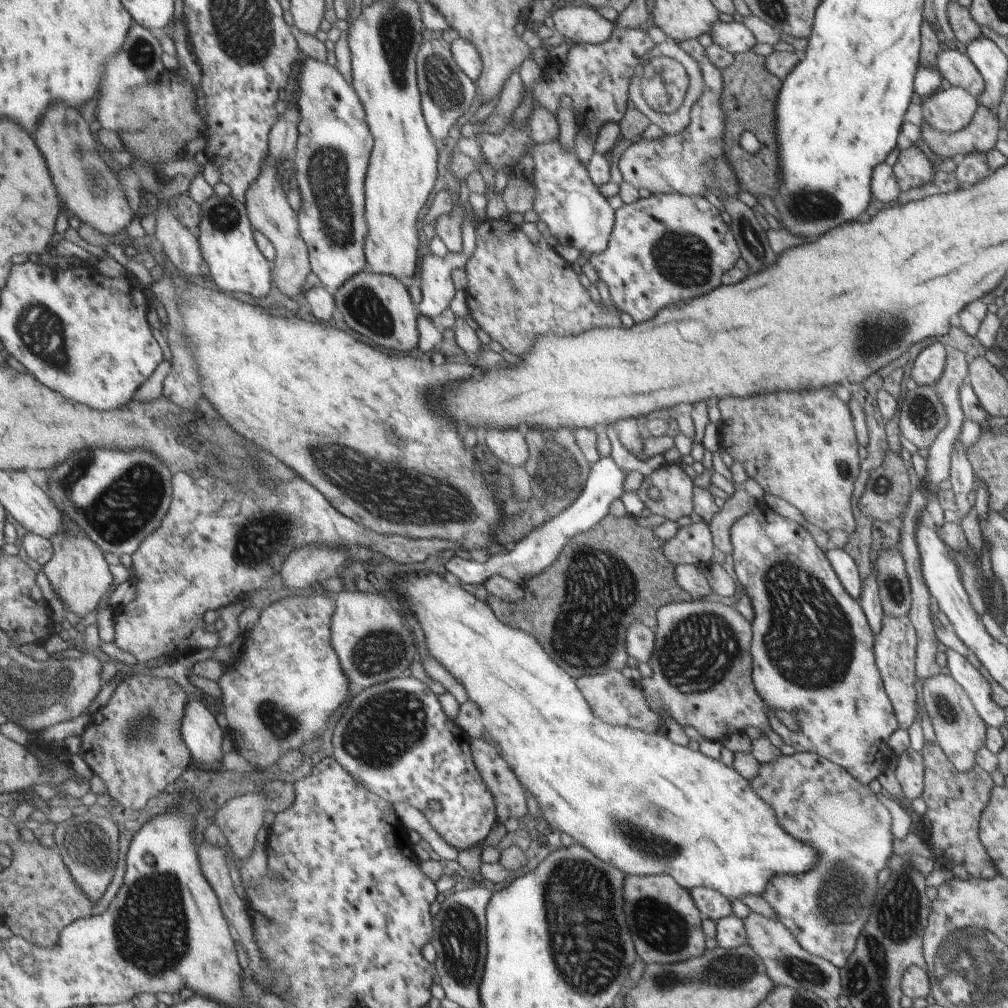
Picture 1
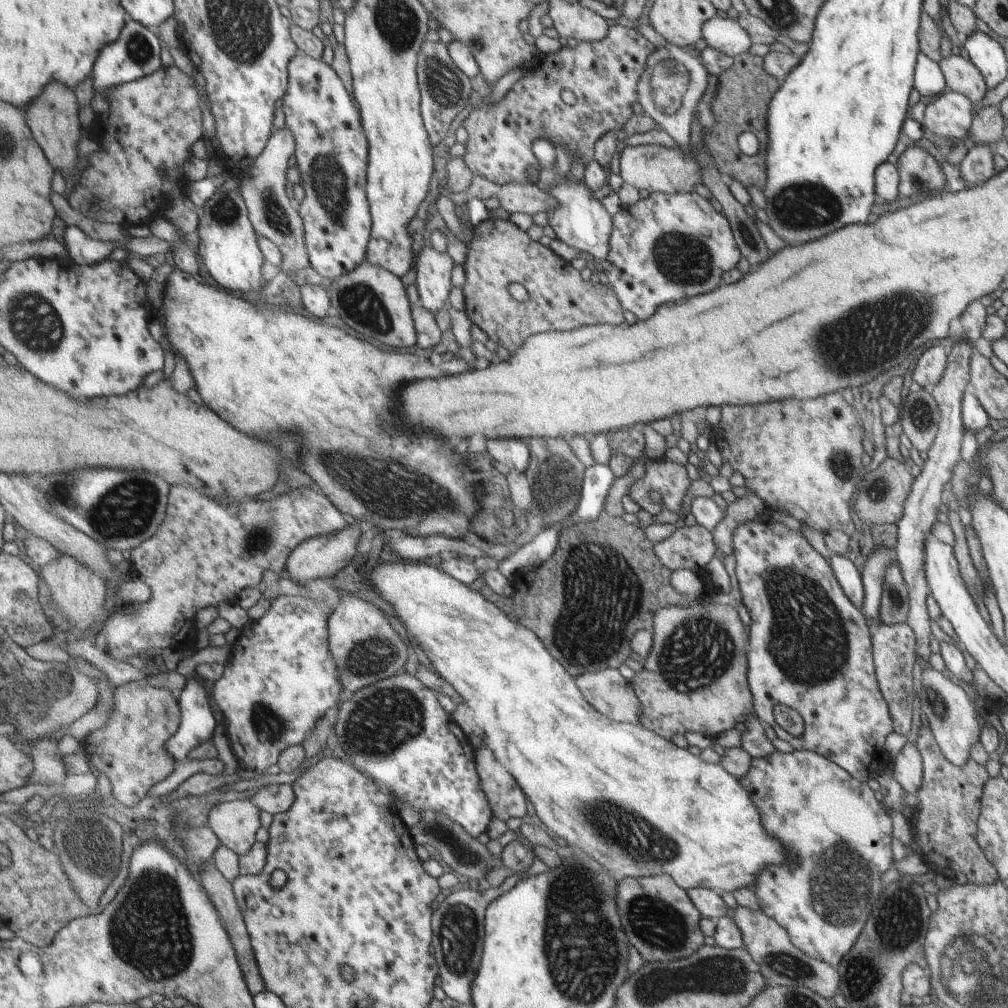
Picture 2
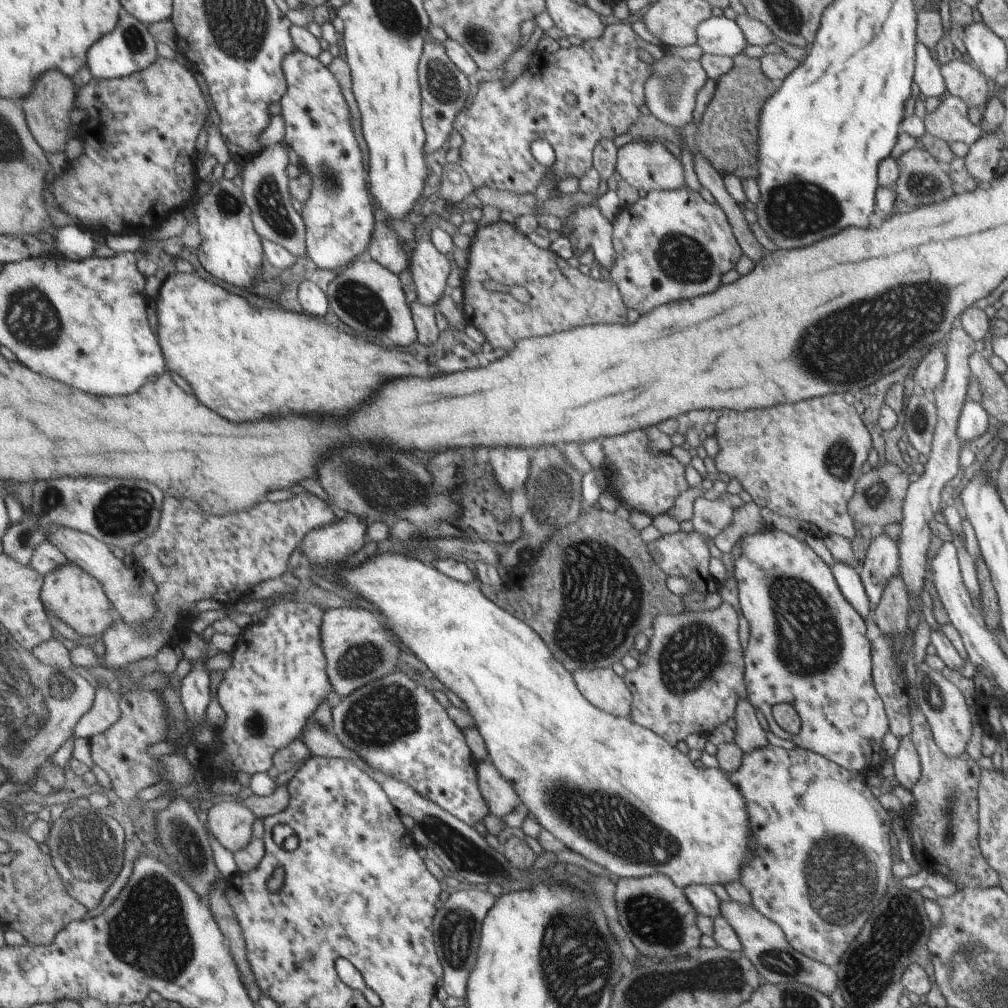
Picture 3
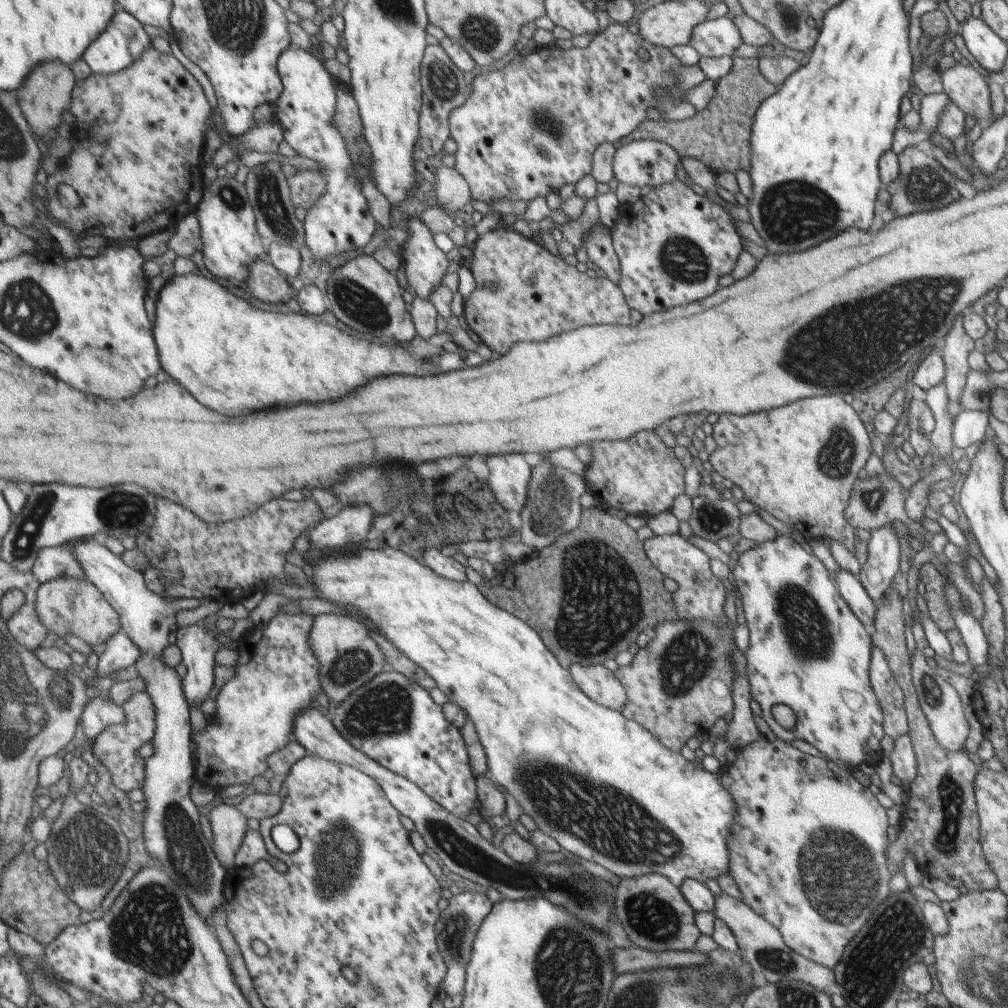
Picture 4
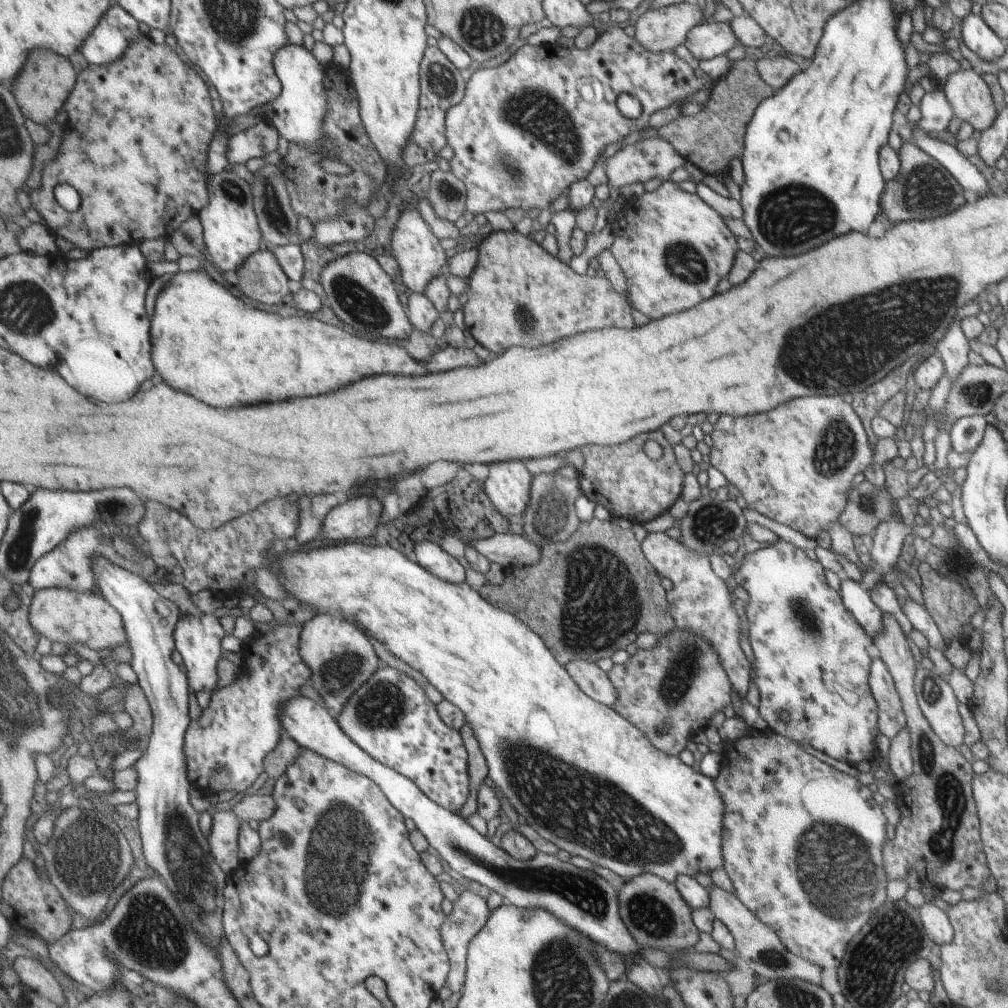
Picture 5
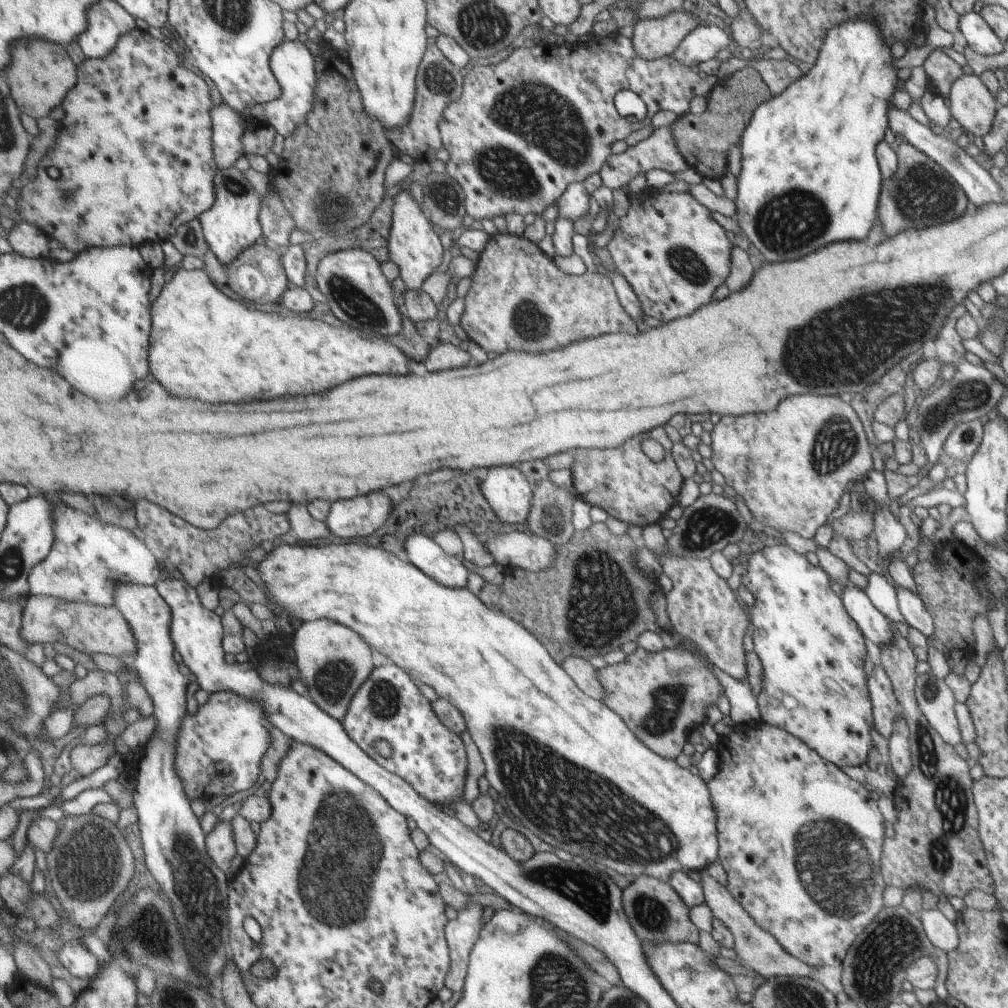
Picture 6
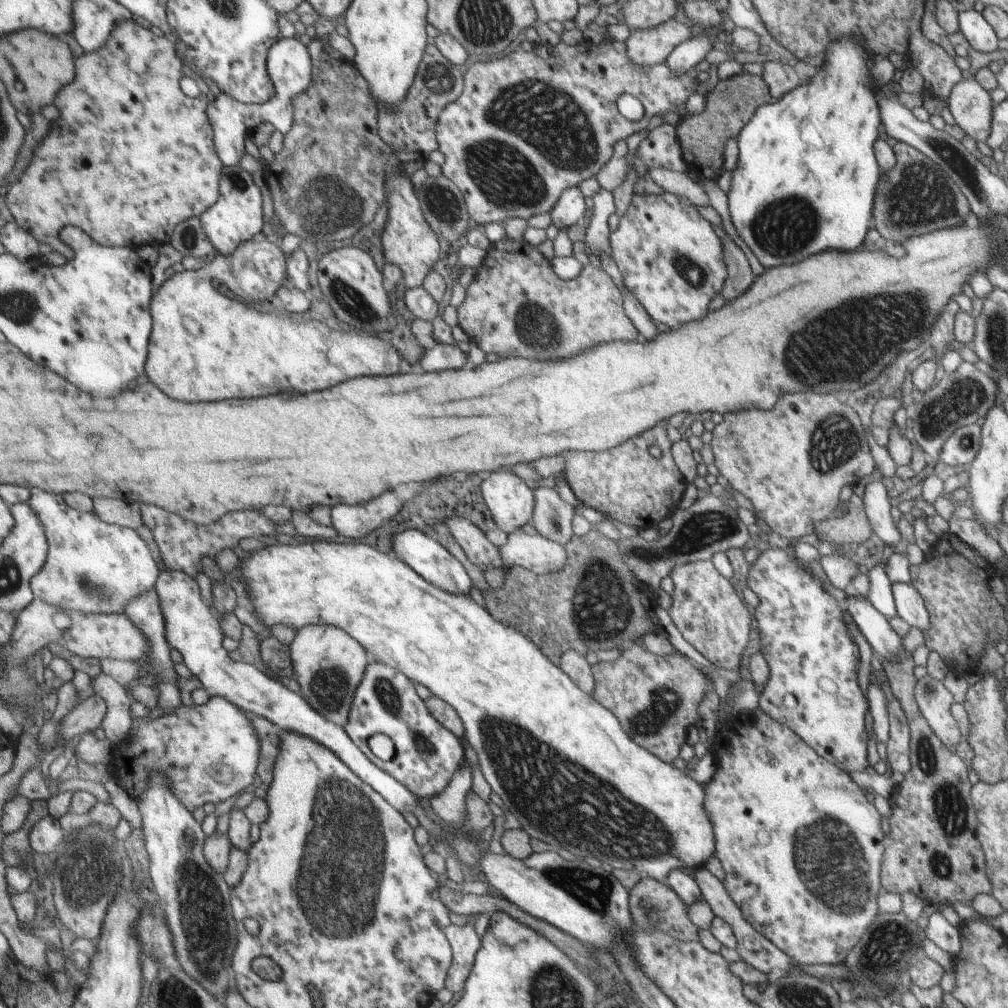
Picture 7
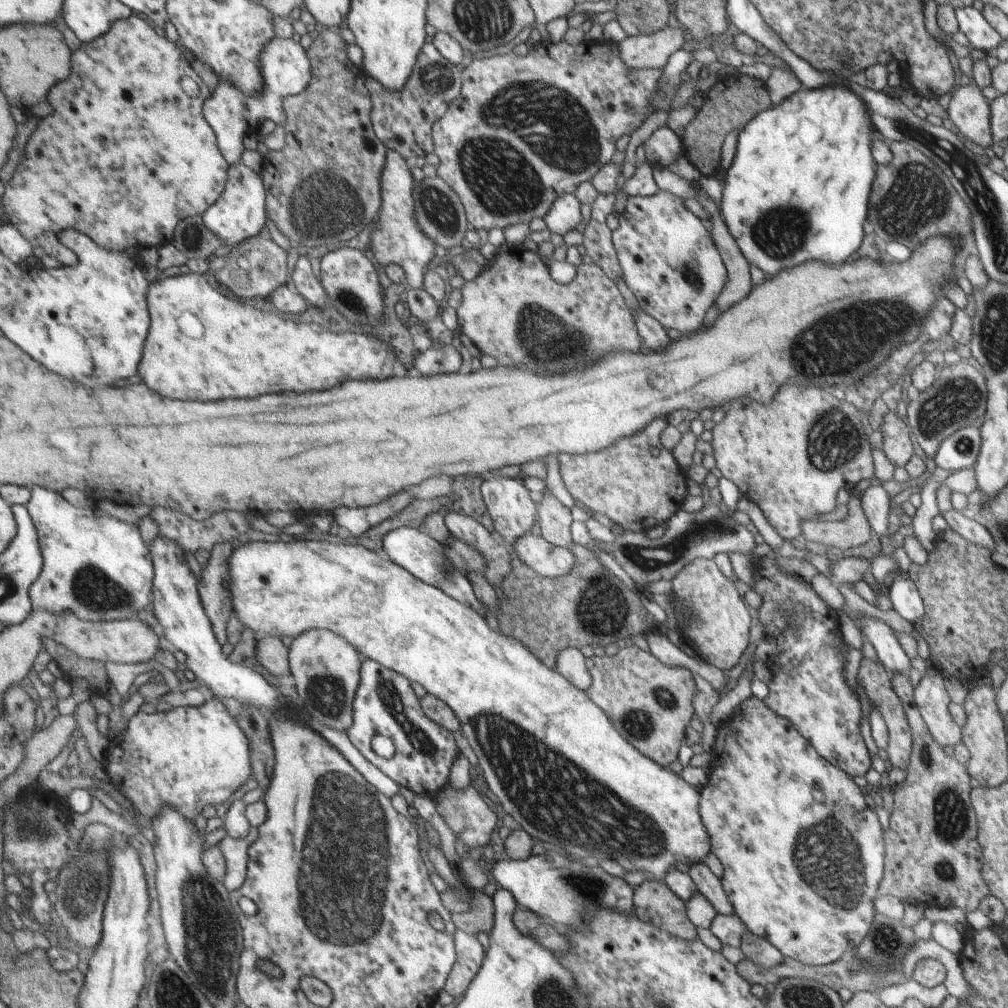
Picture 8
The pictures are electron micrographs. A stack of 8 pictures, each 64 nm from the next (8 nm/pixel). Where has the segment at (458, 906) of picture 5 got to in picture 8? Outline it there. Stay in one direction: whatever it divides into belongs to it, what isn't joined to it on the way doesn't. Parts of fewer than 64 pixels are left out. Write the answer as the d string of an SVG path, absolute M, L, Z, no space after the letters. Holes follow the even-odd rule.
M461 930L453 932L453 948L455 962L449 970L443 990L449 996L456 997L463 995L471 978L480 971L484 951L475 936Z

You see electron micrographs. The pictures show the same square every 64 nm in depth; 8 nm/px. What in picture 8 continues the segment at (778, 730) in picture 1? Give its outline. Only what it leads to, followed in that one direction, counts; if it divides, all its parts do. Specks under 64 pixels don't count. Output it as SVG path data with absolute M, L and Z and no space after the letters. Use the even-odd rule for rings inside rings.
M770 553L759 558L754 565L751 590L761 598L761 606L757 609L759 622L764 632L764 638L772 640L776 646L773 659L769 660L772 678L767 685L767 696L763 698L764 704L787 720L796 729L796 732L832 765L839 766L849 777L863 777L869 770L869 756L865 752L865 744L859 734L859 716L861 708L851 690L843 684L841 678L841 654L837 652L837 646L841 646L841 640L835 634L835 624L829 618L829 610L825 602L809 588L809 584L801 582L799 576L783 574L779 570L779 564L775 562L775 553Z

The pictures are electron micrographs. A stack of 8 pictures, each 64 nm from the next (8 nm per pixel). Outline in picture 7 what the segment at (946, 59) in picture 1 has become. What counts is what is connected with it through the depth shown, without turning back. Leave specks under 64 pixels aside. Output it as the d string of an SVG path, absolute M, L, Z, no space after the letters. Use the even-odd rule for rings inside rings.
M973 78L961 80L947 97L949 112L964 134L985 143L989 136L991 100L985 88Z

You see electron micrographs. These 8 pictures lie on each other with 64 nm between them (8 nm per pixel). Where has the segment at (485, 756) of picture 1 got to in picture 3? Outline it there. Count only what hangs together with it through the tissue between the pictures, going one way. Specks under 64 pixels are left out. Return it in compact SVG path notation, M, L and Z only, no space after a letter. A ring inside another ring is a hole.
M488 762L478 763L479 791L488 808L488 814L496 817L503 817L513 810L513 807L520 803L517 795L512 791L511 785L504 781L496 773L493 765Z

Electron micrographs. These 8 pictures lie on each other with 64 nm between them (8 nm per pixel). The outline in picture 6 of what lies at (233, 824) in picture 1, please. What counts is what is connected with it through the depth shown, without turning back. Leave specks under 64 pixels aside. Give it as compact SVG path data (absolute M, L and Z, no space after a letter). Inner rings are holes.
M231 820L225 823L217 822L214 829L207 835L206 845L214 863L224 873L229 873L232 860L238 854Z

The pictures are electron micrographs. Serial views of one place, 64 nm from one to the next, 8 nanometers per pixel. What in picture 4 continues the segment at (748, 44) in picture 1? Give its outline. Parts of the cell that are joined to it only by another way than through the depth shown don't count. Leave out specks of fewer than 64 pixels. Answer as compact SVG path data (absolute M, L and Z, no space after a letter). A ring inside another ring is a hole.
M726 17L696 24L689 40L691 48L705 58L731 56L741 43L739 31Z

